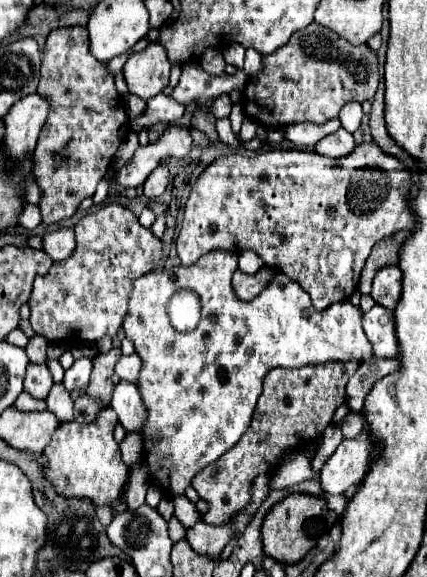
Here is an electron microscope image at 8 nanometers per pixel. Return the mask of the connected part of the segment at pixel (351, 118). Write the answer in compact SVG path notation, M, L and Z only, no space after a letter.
M350 102L340 110L342 128L346 128L348 132L356 132L356 128L360 126L360 120L362 120L362 108L356 102Z

